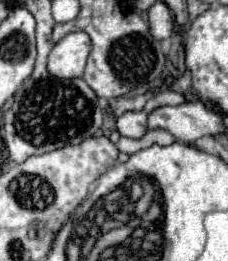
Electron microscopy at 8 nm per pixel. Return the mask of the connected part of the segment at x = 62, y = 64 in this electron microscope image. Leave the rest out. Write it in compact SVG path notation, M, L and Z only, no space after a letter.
M84 31L68 33L54 45L48 57L48 71L58 79L82 77L90 53L90 37Z

